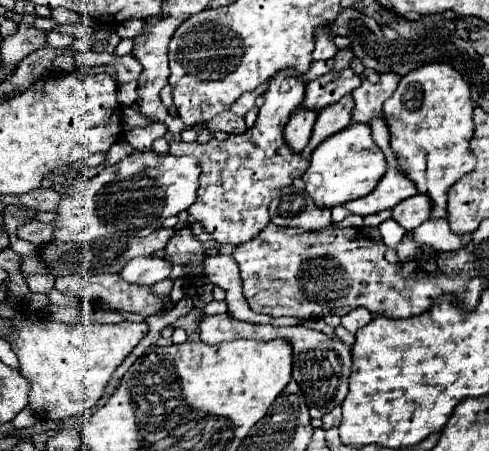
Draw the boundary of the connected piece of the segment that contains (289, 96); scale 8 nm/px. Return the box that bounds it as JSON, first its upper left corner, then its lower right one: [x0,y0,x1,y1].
[170,70,310,244]

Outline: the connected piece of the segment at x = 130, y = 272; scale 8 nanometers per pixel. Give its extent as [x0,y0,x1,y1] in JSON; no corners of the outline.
[120,256,172,284]

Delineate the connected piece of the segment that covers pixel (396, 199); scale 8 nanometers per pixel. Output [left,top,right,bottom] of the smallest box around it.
[348,168,418,216]

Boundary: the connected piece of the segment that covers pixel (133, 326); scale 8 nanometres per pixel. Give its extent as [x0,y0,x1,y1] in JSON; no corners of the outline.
[8,310,148,420]

